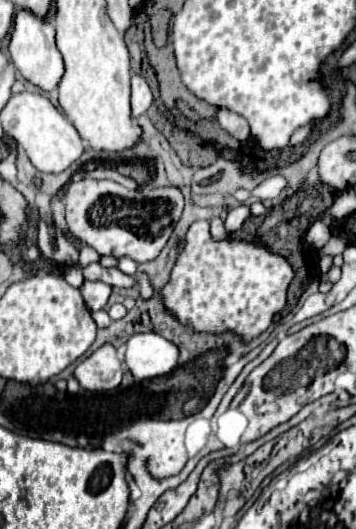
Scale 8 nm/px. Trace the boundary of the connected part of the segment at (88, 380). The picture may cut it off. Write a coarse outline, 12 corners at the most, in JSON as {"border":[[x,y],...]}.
{"border":[[106,343],[72,373],[86,391],[112,391],[122,361]]}

